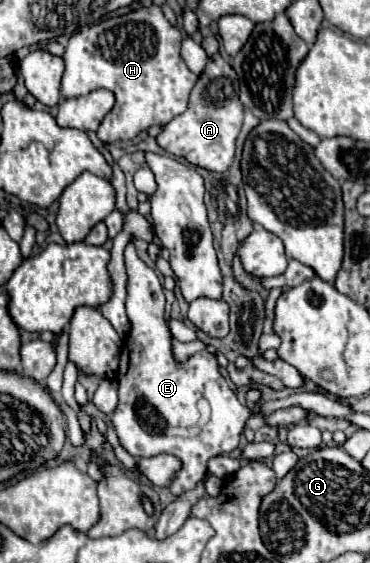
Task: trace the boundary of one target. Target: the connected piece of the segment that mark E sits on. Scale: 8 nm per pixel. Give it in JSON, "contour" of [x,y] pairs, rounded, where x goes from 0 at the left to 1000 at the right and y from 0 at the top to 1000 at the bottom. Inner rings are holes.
{"contour":[[[346,432],[335,446],[341,471],[341,556],[351,567],[351,591],[335,606],[324,631],[319,677],[319,723],[303,737],[303,755],[319,769],[324,790],[357,808],[432,808],[470,805],[492,815],[492,833],[459,861],[470,879],[530,865],[557,844],[557,819],[589,808],[611,808],[643,794],[649,769],[676,741],[616,677],[600,670],[589,641],[573,627],[541,623],[481,645],[465,623],[465,599],[443,567],[443,513],[416,478],[405,478],[368,453],[362,432]],[[557,709],[573,723],[562,748],[541,751],[535,712]]]}

